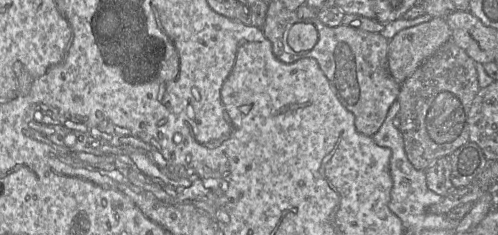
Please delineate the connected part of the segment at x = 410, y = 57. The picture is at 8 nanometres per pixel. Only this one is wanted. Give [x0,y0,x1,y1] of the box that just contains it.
[388,17,451,84]

